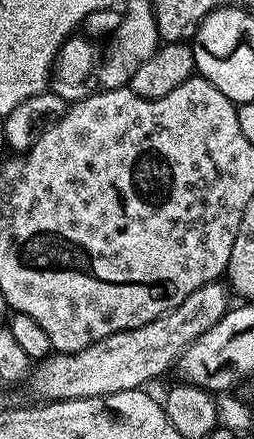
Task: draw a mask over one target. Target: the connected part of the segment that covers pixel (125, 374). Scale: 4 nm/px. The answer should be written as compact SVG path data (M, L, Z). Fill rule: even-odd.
M215 281L200 285L196 293L184 297L184 301L180 301L180 305L176 305L176 309L172 309L167 315L156 317L156 321L148 321L148 325L114 333L112 337L93 343L91 347L78 351L75 355L51 354L44 363L45 398L50 401L79 399L145 388L149 379L164 374L173 363L175 366L183 353L231 310L230 291L224 284L225 282Z

